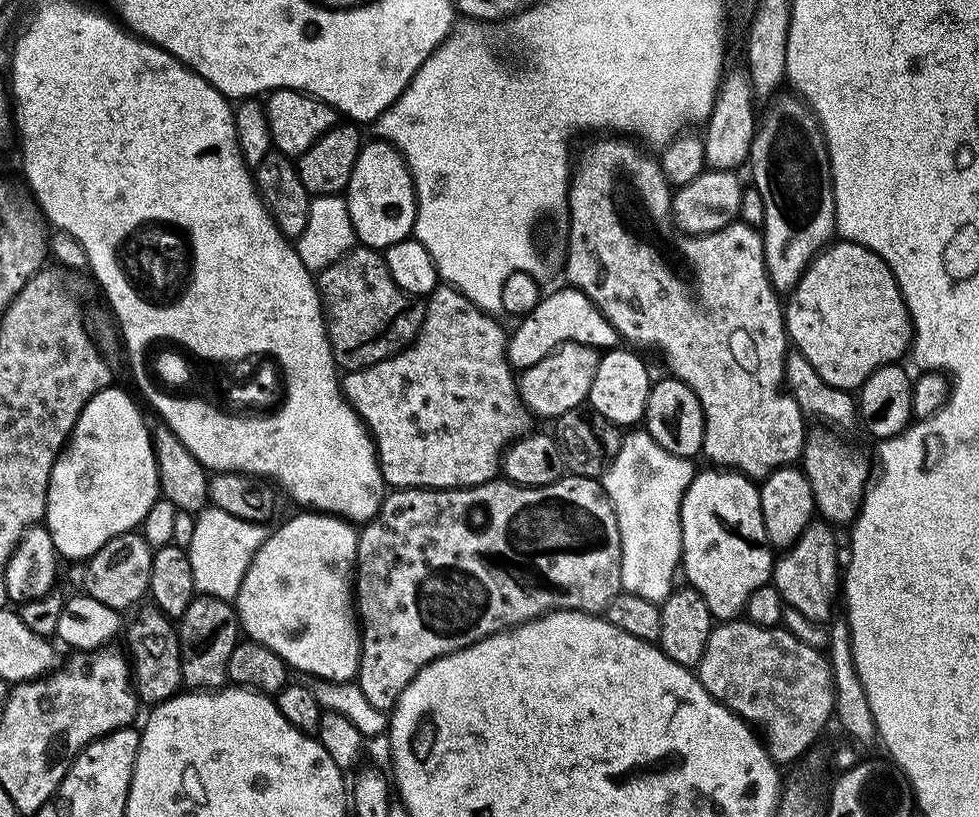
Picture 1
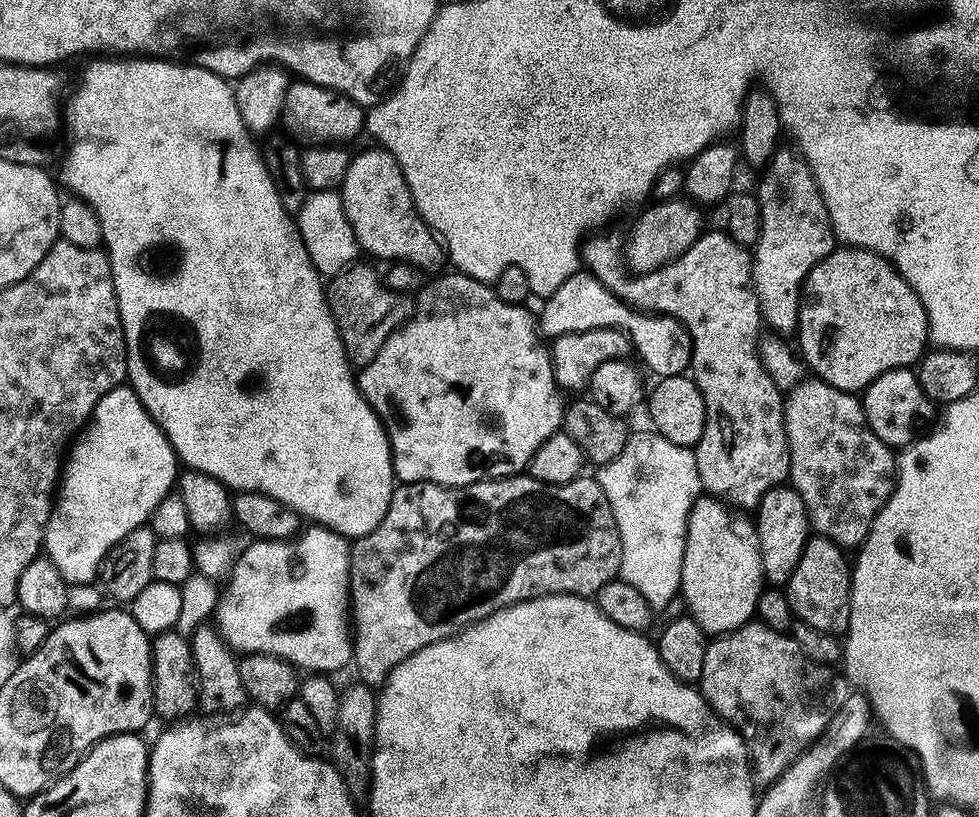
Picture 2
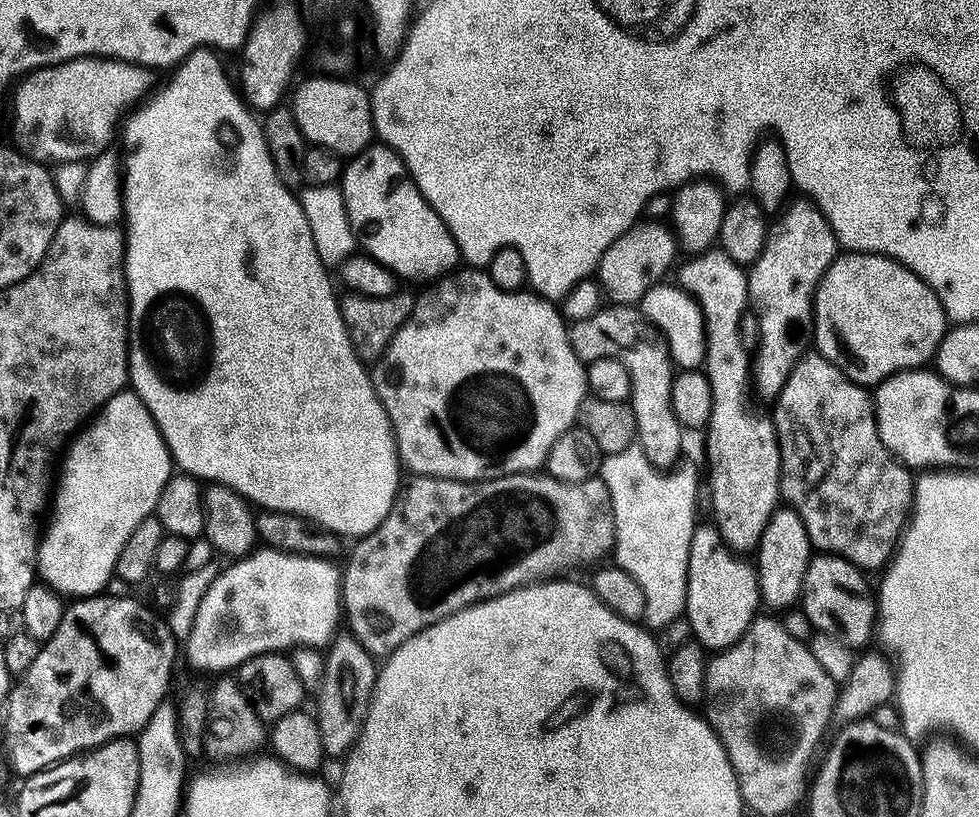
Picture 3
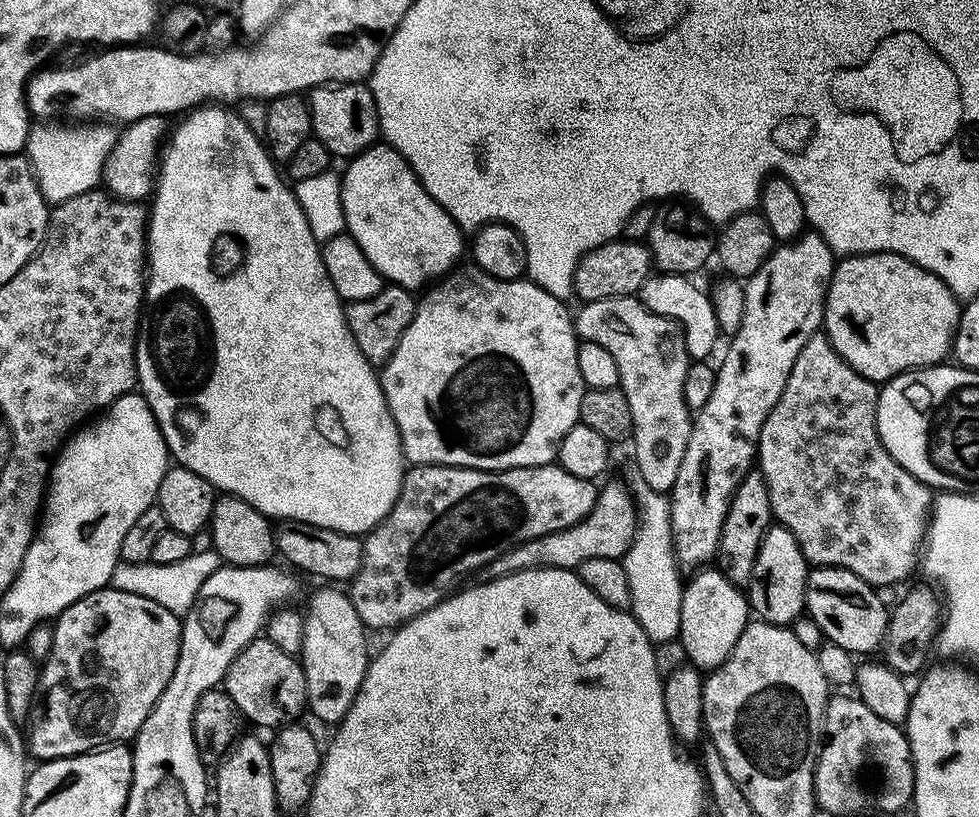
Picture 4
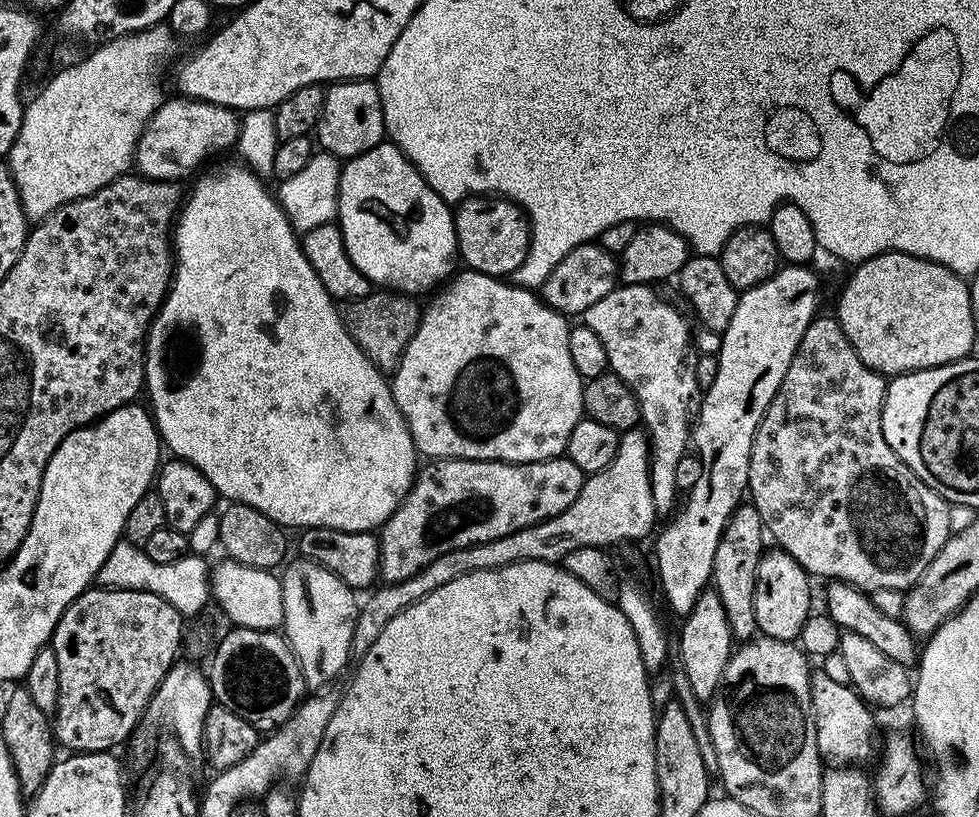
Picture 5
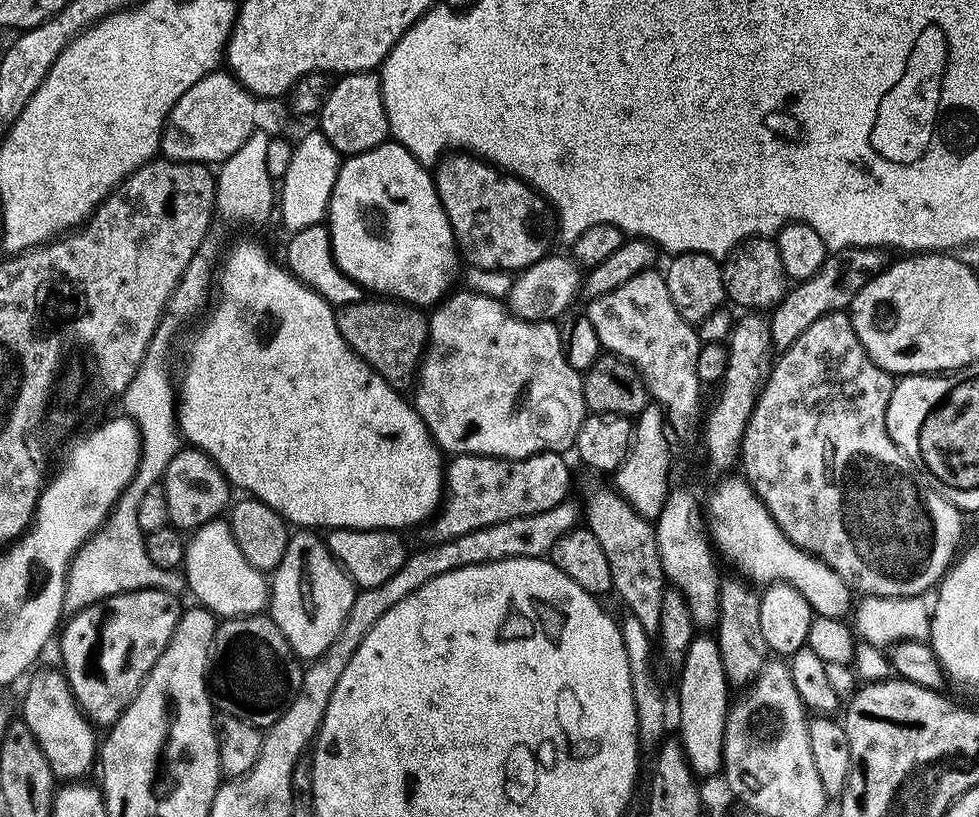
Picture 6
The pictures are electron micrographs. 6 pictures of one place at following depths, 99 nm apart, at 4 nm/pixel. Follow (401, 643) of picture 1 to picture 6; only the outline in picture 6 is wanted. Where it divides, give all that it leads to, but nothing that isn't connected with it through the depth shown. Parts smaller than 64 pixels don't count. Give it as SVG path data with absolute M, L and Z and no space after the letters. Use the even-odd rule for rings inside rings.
M539 452L521 460L503 460L501 456L465 456L456 454L447 461L444 470L444 494L442 507L430 521L433 541L453 540L470 530L482 526L494 526L510 518L522 518L530 514L542 514L563 500L569 499L568 487L572 484L572 472L565 457L558 452Z

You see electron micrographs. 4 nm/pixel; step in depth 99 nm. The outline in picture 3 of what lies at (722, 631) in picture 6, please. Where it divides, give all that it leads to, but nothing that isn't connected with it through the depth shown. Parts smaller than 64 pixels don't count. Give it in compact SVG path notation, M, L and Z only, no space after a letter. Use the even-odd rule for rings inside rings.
M713 246L706 252L693 255L684 265L681 263L680 279L678 284L681 288L689 293L696 300L698 307L705 320L705 356L702 365L703 371L708 374L710 382L710 390L712 391L712 413L708 419L708 427L706 435L708 435L708 492L712 495L712 516L714 526L718 530L718 534L724 540L727 548L731 548L737 554L752 554L760 547L760 539L766 530L766 526L770 522L770 518L776 512L778 505L781 503L780 498L780 447L776 438L776 428L772 425L771 415L759 412L754 405L748 401L748 392L750 396L750 352L742 346L742 338L740 337L740 322L746 315L746 309L749 307L748 302L748 272L741 265L736 264L727 256L719 246Z

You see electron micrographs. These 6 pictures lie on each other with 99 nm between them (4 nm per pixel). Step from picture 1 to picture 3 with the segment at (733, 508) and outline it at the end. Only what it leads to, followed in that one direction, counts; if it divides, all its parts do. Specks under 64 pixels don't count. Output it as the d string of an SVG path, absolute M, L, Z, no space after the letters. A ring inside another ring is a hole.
M701 523L692 535L686 582L684 616L692 627L695 643L705 650L723 650L746 634L762 608L755 567L743 555L727 548L711 523Z

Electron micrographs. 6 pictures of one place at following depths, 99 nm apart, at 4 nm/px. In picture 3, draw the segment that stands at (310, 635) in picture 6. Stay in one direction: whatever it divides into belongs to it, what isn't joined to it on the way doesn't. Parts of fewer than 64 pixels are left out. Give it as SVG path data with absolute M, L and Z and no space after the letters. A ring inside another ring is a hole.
M351 634L337 635L327 645L324 658L324 673L315 689L316 710L314 717L321 731L325 757L343 758L352 749L352 743L358 738L360 725L368 712L368 703L372 697L372 688L376 685L377 661L356 641Z

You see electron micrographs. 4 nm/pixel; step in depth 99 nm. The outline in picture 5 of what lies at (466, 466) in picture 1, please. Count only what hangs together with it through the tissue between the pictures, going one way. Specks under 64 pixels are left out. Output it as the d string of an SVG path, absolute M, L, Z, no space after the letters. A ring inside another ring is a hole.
M464 270L461 276L453 275L432 298L428 308L426 304L423 309L418 330L414 338L410 338L390 380L392 397L400 407L405 422L408 423L408 429L416 442L419 455L442 460L505 460L511 464L529 464L539 460L551 460L553 456L565 455L570 430L574 430L574 426L578 426L578 422L584 416L585 381L578 374L578 370L574 370L574 362L570 362L568 345L570 324L564 313L553 310L533 289L509 282L504 278L487 276L471 270Z

